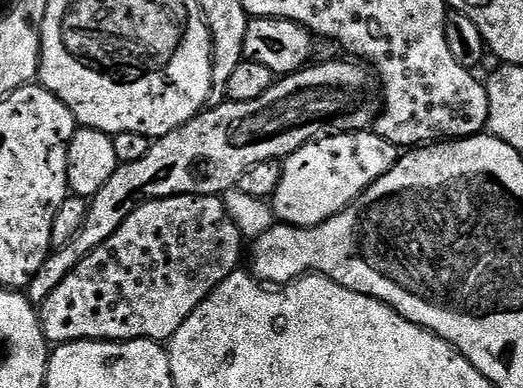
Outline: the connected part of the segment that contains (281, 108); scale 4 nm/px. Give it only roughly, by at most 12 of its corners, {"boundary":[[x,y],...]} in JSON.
{"boundary":[[360,59],[222,100],[118,164],[72,241],[35,271],[45,300],[145,201],[224,195],[255,163],[380,117]]}

